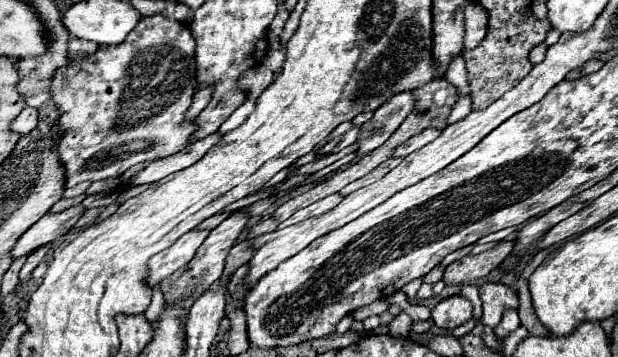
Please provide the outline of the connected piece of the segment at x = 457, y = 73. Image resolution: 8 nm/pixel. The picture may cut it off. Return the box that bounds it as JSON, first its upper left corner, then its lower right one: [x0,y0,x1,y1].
[445,54,469,94]

